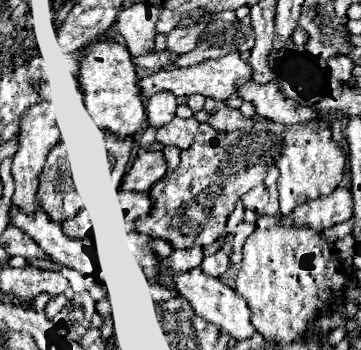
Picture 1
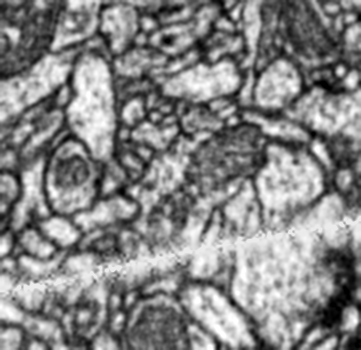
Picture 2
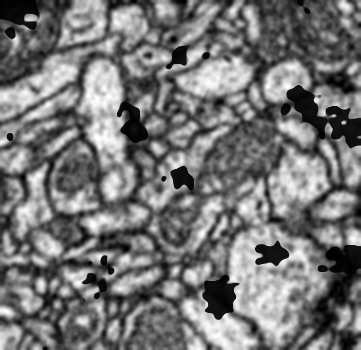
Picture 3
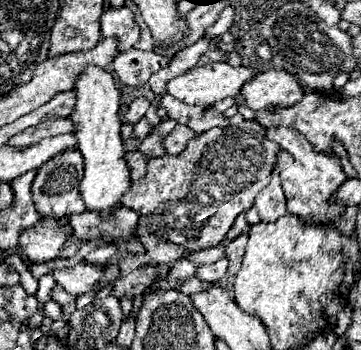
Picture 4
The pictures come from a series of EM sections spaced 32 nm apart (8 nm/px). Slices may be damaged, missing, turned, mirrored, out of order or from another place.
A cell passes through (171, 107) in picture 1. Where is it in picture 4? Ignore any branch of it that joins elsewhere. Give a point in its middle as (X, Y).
(137, 111)

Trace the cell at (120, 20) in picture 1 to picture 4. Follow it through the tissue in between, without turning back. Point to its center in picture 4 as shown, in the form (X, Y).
(116, 23)

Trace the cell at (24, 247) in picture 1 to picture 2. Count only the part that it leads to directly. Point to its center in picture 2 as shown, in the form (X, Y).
(31, 241)

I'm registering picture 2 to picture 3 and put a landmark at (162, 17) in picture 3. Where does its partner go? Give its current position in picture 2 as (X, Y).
(155, 17)

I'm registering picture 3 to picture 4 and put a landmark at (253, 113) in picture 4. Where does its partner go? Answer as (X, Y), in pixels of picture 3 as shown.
(267, 106)

